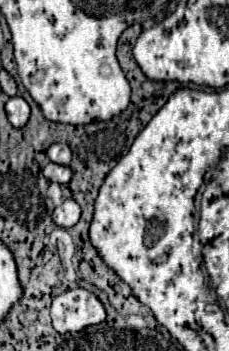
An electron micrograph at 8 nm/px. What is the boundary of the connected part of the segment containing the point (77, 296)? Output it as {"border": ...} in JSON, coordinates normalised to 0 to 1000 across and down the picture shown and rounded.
{"border":[[[341,818],[236,846],[218,875],[218,909],[227,932],[262,954],[279,954],[445,920],[463,909],[463,886],[410,835]]]}

